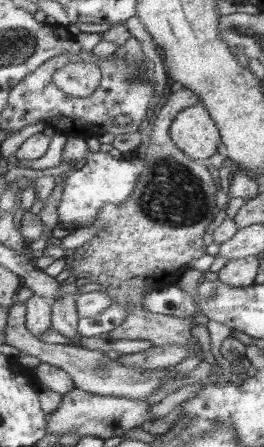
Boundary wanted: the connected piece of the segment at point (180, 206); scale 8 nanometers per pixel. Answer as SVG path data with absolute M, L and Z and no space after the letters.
M175 86L168 93L168 100L159 110L159 116L154 122L153 132L145 164L140 166L140 178L136 181L135 190L130 198L123 204L109 204L102 208L96 220L91 226L101 228L97 236L83 246L74 249L73 254L68 254L65 258L67 264L73 266L72 275L77 278L89 278L90 282L101 284L101 291L108 292L114 299L113 304L129 307L129 317L123 319L123 324L119 325L109 333L109 339L113 340L147 340L153 347L168 345L185 345L192 338L192 327L188 320L176 318L164 314L145 311L143 308L143 286L157 288L157 286L168 286L175 284L177 276L181 276L187 270L187 264L195 258L201 258L205 254L205 244L203 244L203 234L205 228L211 224L213 214L215 214L215 184L211 174L207 172L204 162L192 159L175 146L170 138L170 126L174 123L174 118L195 106L200 98L191 89L183 86Z

